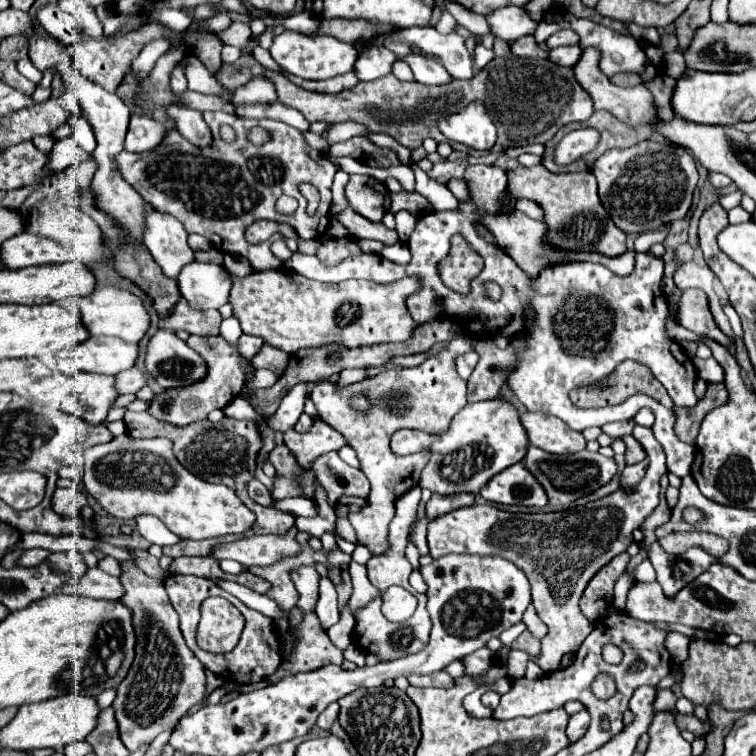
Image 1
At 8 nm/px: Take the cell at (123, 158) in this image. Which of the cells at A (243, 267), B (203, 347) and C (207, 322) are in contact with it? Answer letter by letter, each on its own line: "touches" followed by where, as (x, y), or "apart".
A: touches (242, 257)
B: apart
C: apart

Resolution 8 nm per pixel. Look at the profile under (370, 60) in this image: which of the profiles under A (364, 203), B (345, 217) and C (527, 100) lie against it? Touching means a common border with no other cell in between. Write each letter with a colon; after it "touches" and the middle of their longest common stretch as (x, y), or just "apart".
A: apart
B: apart
C: touches (375, 79)

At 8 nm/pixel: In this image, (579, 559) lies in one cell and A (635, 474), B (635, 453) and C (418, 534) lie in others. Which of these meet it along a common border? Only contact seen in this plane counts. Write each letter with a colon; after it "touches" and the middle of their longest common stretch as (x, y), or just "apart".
A: touches (642, 478)
B: touches (639, 444)
C: touches (426, 538)

